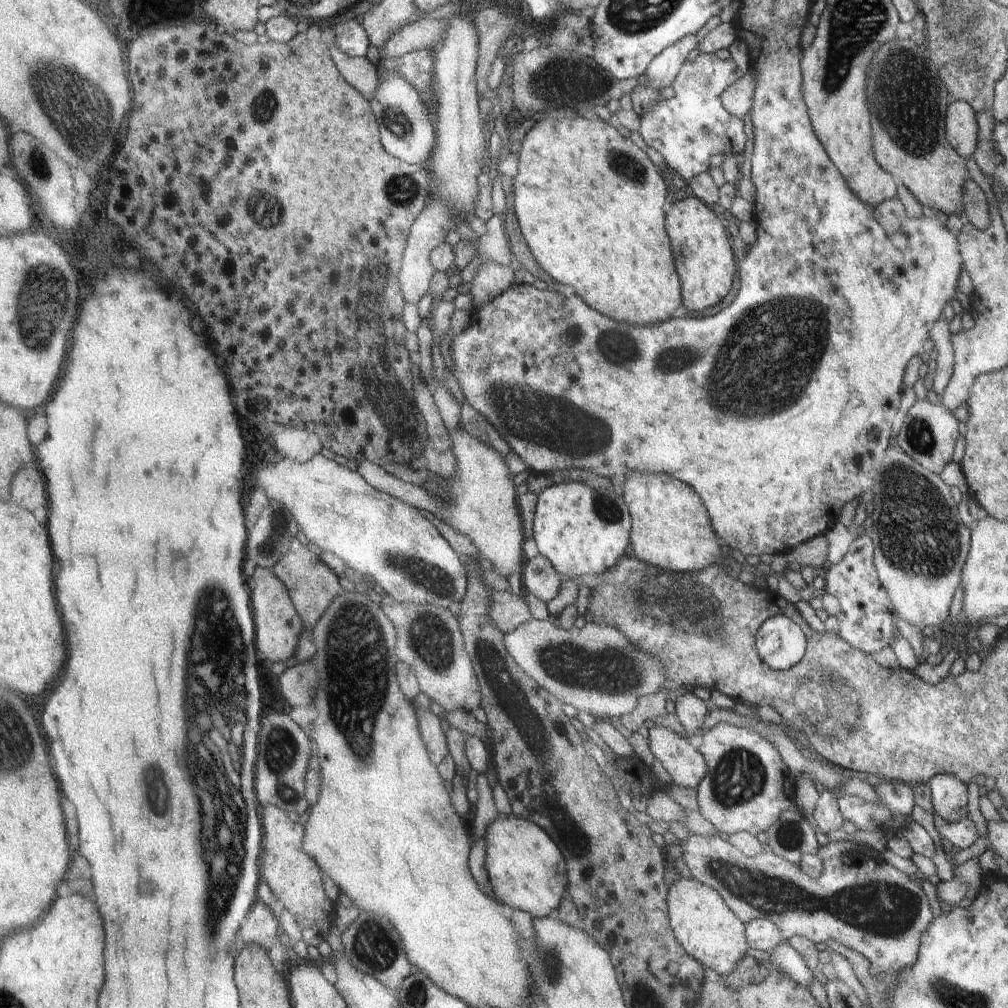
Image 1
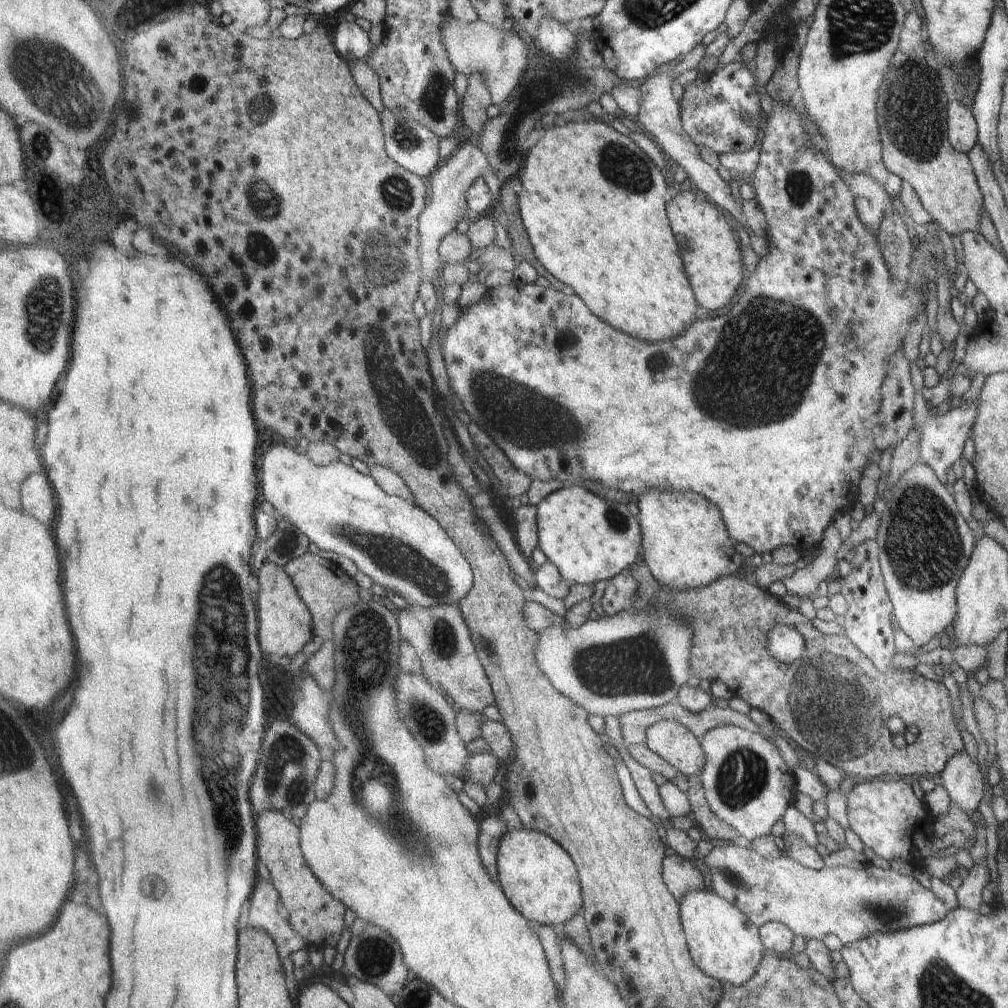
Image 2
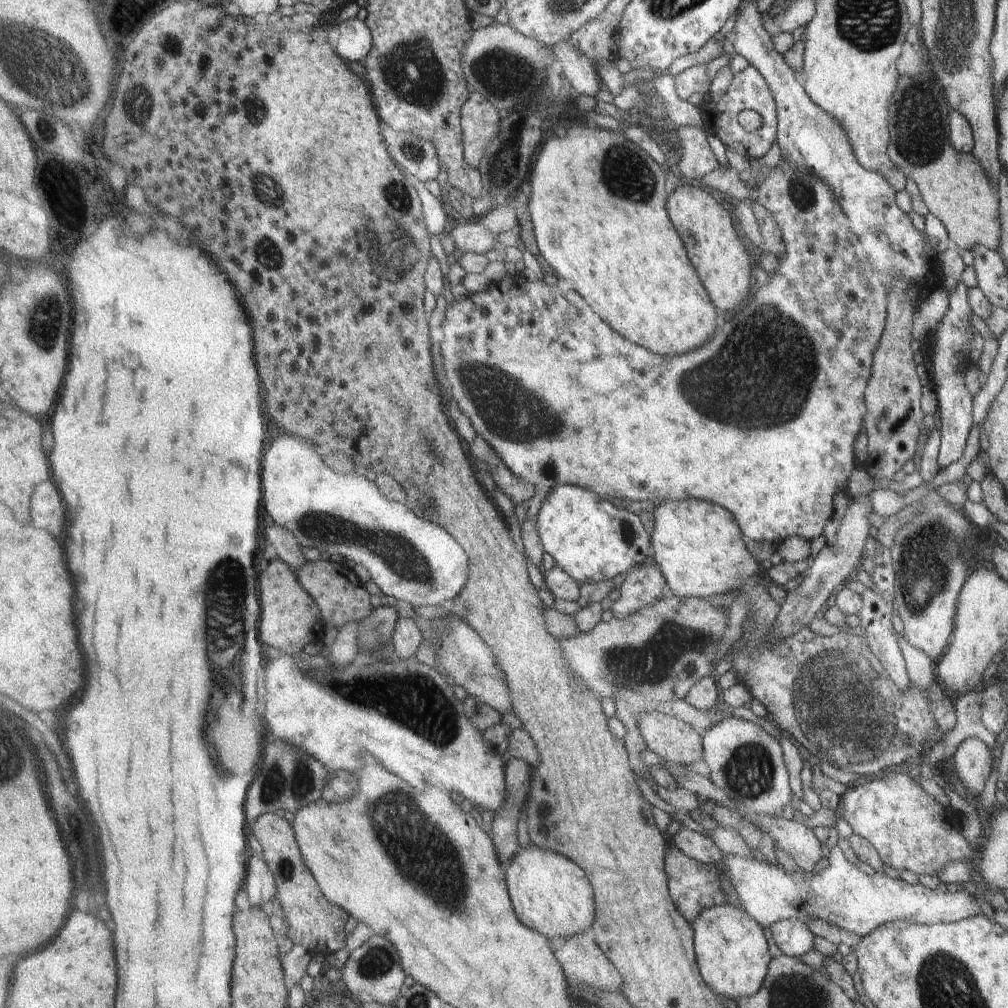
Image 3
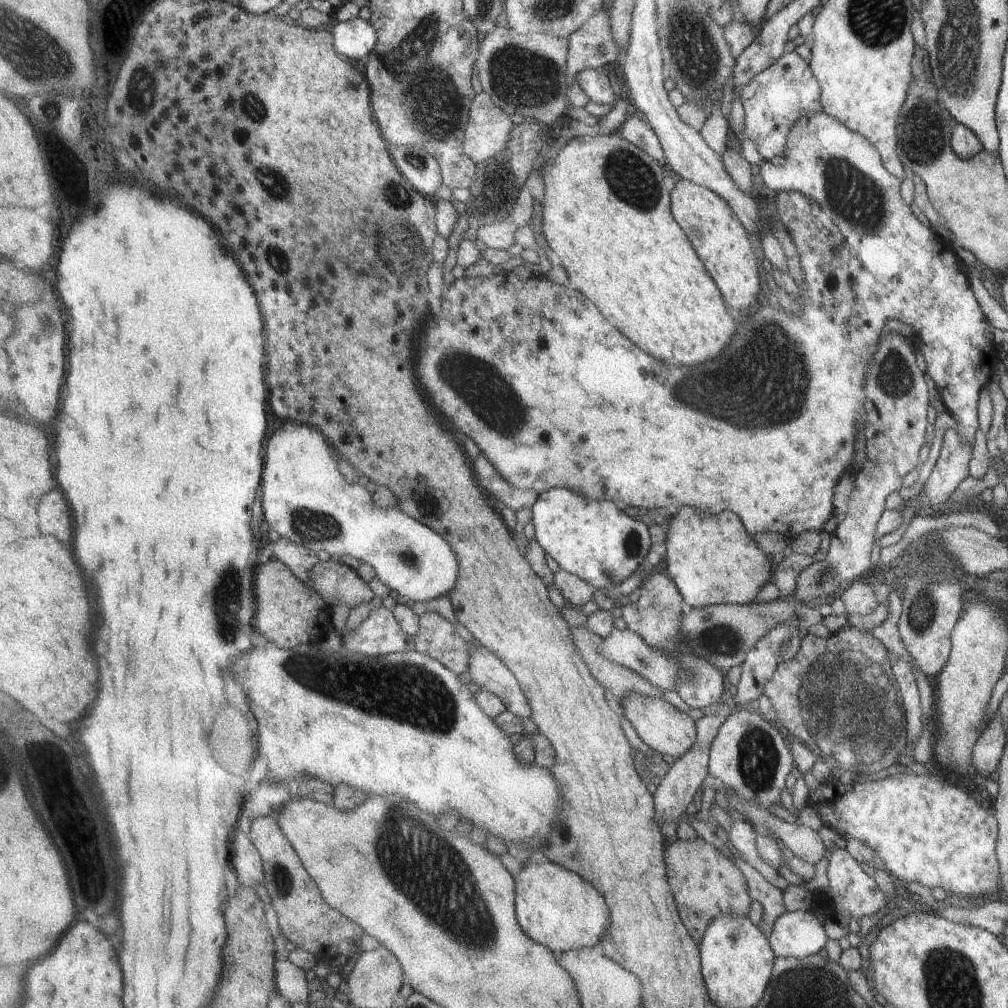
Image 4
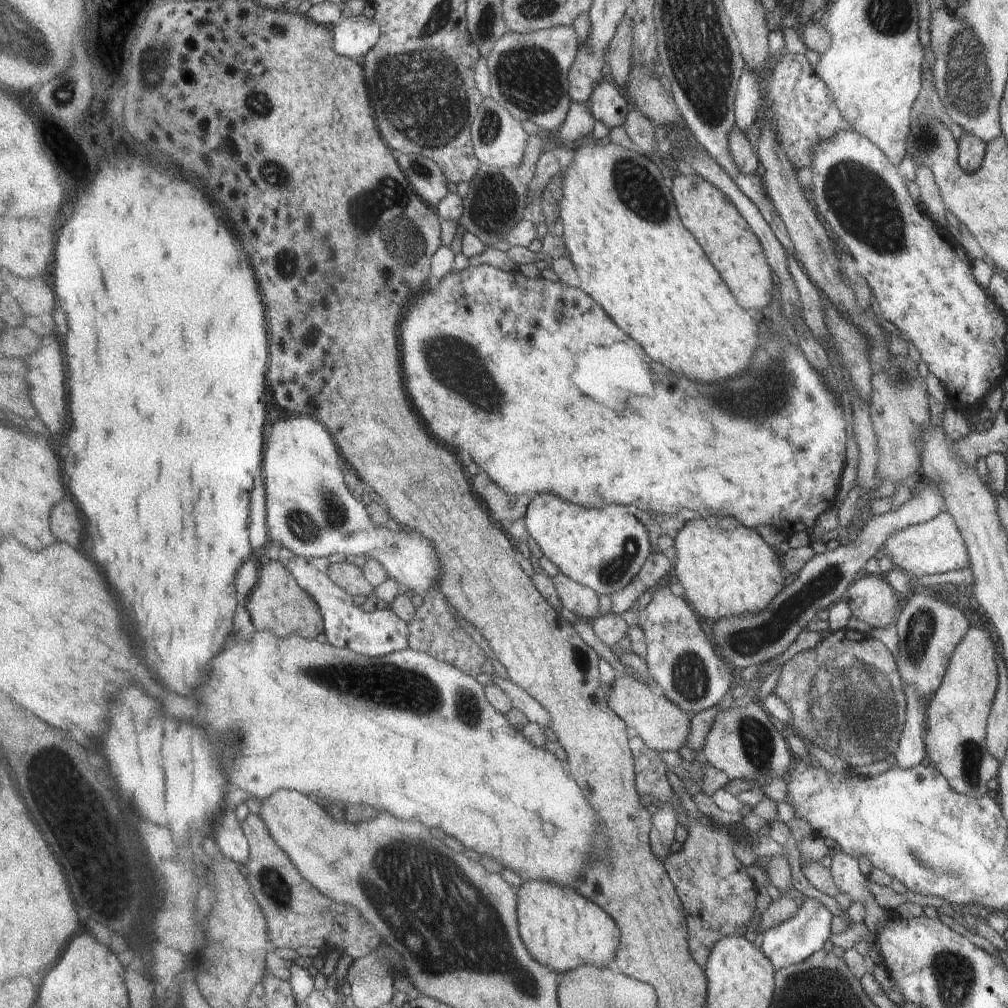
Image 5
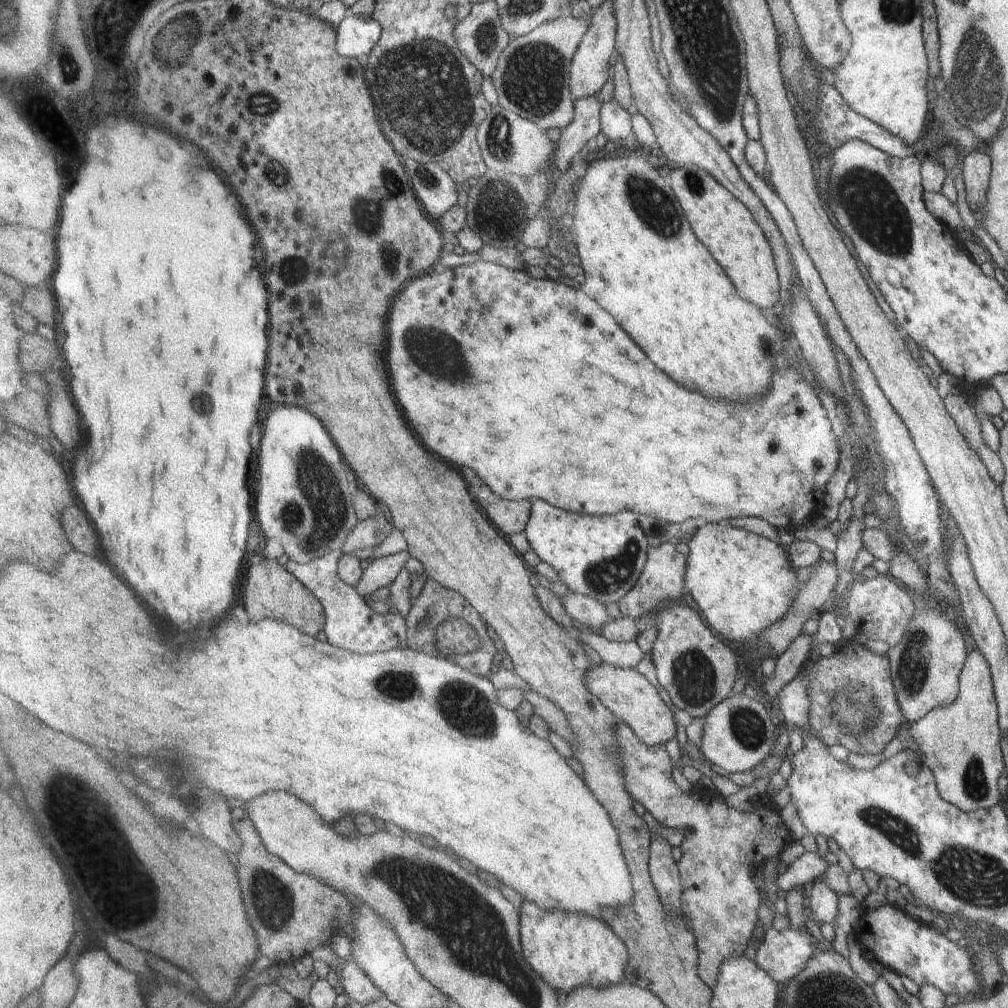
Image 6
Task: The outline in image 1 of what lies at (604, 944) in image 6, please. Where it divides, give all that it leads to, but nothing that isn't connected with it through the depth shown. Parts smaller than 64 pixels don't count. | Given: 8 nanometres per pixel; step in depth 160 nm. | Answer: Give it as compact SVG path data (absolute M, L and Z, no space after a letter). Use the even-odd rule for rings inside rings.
M500 814L497 820L490 824L485 840L488 854L486 867L496 890L495 897L515 910L527 911L540 919L551 914L556 915L568 892L568 868L560 846L548 835L548 832L533 821L524 819L520 814Z

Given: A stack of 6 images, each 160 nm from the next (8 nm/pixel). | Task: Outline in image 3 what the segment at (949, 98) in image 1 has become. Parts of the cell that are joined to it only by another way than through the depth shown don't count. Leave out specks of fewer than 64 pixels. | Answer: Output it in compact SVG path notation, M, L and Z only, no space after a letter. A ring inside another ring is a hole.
M917 78L917 80L901 80L893 91L892 99L887 105L888 143L886 153L893 166L907 178L915 182L923 204L945 227L951 244L960 252L970 250L974 245L981 245L991 252L997 253L1000 245L1000 220L998 213L997 186L990 185L986 172L971 153L957 152L948 137L948 106L941 86L933 80Z

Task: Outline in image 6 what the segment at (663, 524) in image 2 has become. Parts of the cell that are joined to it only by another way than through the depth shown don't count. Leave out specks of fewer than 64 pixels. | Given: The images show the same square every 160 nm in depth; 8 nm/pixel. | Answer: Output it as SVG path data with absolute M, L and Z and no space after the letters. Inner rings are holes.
M706 523L704 528L697 530L685 547L687 557L687 571L685 574L686 588L691 593L694 601L705 614L705 620L710 628L720 636L725 636L730 642L747 644L757 638L757 634L767 628L769 624L781 620L789 602L795 596L797 580L793 576L786 552L777 544L756 536L749 530L725 524Z

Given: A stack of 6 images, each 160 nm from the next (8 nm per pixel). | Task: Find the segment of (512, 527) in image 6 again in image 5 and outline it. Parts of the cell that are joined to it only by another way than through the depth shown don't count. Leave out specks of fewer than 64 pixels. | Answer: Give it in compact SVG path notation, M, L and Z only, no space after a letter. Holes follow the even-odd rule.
M485 472L473 478L473 488L485 500L489 512L493 512L493 518L497 522L505 522L505 526L524 518L532 501L528 495L515 496L506 493L498 484L491 482Z

